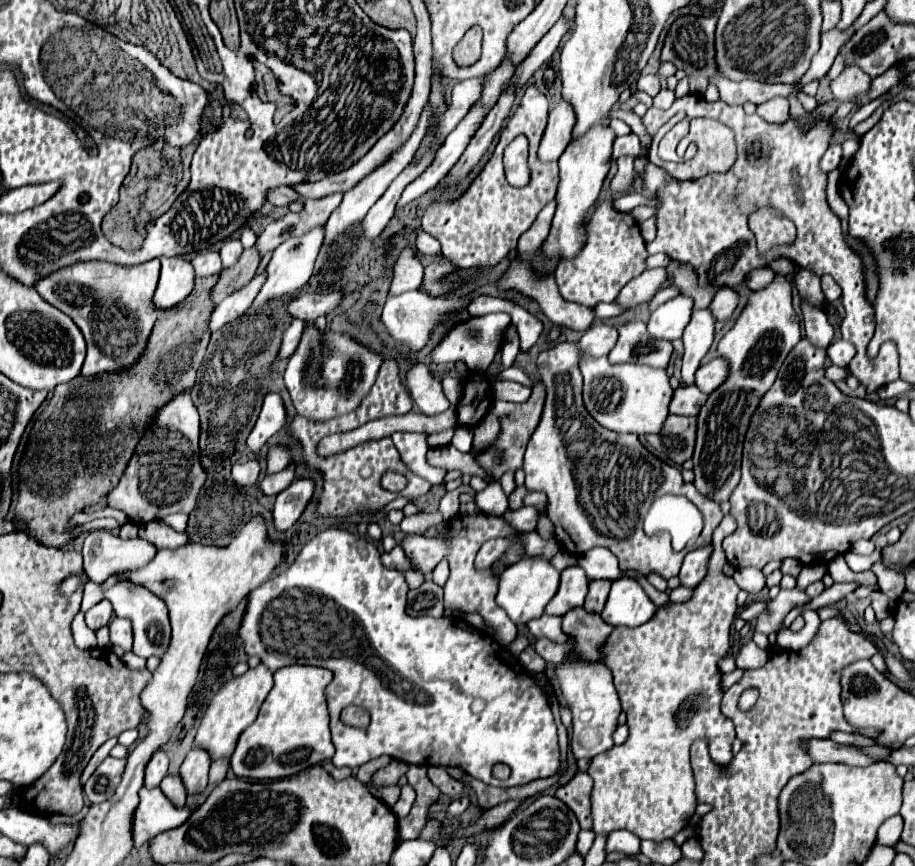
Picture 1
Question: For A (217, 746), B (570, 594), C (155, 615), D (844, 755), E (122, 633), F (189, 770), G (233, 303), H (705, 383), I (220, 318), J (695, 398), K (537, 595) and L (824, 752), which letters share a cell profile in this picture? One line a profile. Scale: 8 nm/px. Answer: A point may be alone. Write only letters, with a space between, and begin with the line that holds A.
A
B
C
D L
E
F
G I
H
J
K

